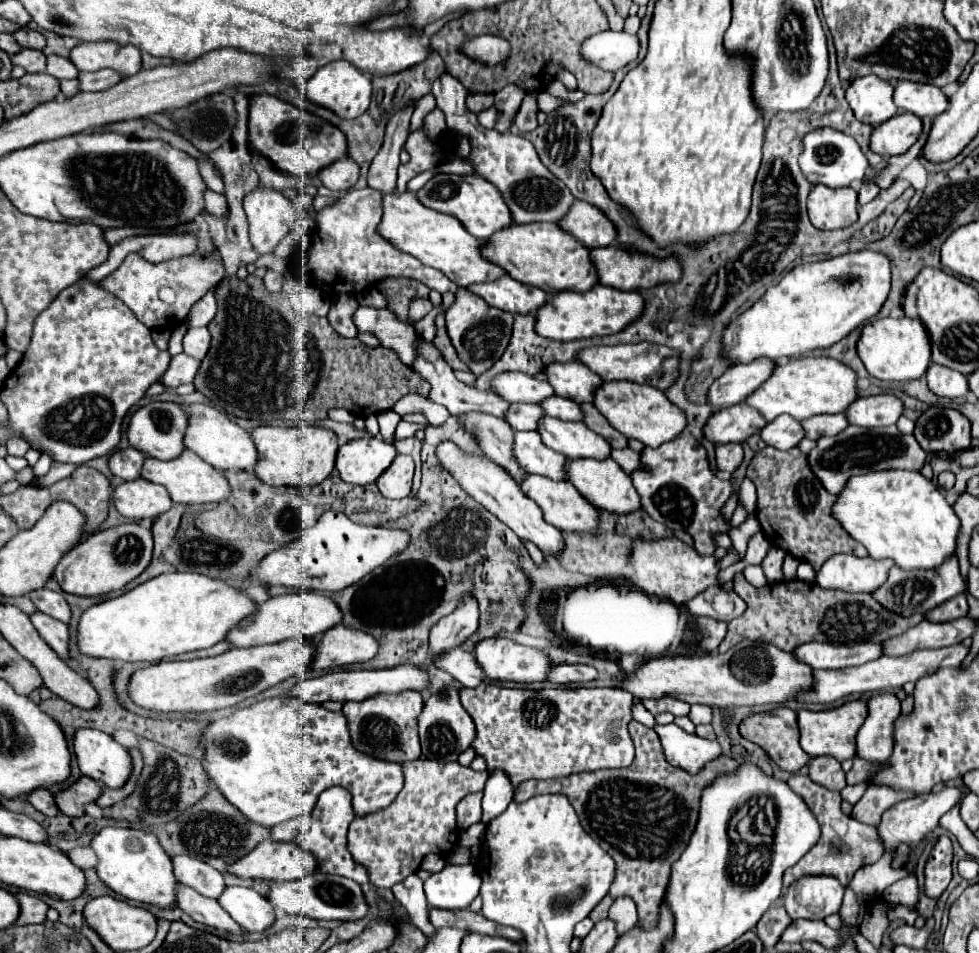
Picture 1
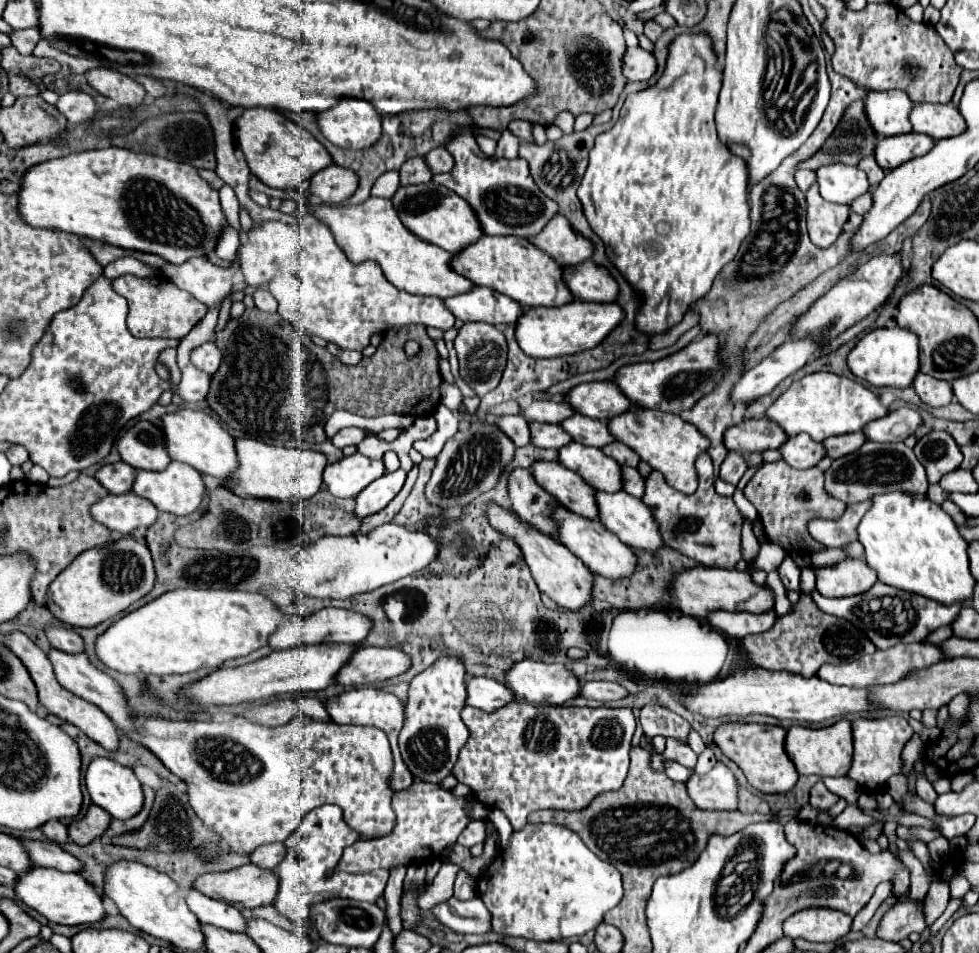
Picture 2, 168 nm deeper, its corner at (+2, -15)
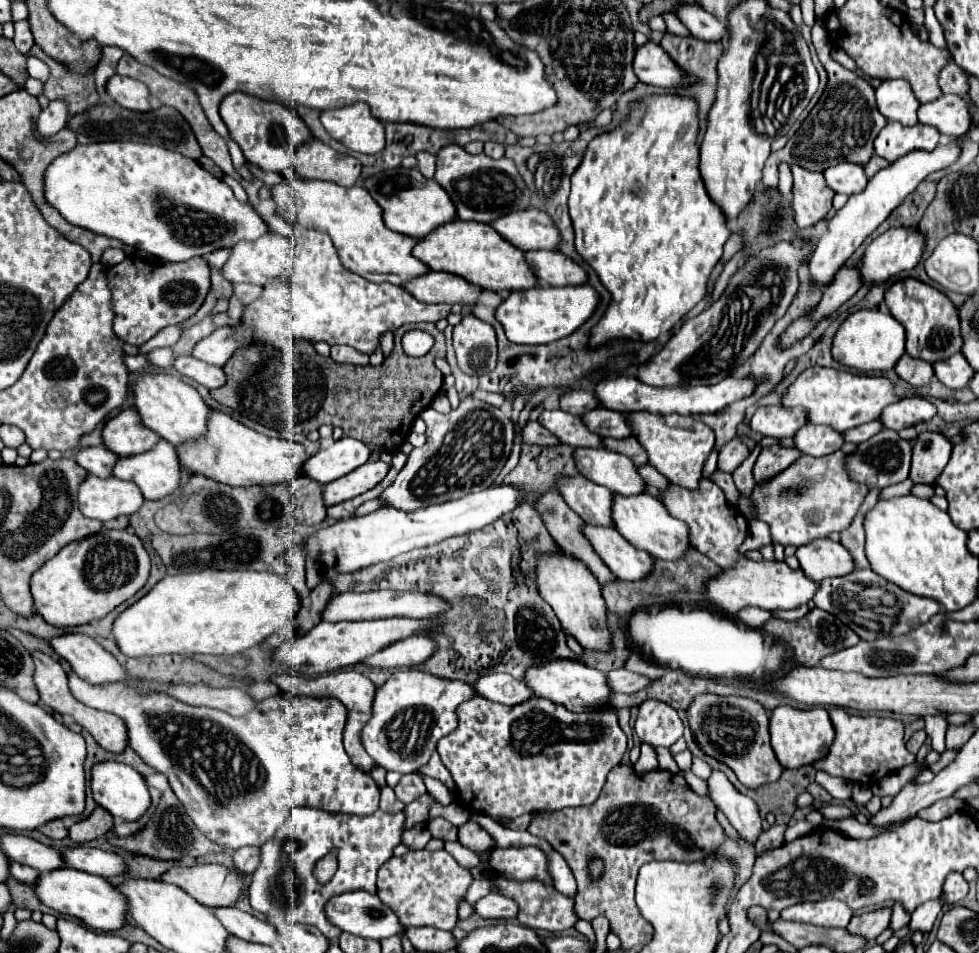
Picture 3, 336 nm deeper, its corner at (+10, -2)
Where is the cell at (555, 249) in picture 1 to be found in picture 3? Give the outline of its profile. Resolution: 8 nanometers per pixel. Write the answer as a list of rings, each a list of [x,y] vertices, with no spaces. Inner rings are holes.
[[[454,218],[452,222],[438,226],[432,234],[428,234],[428,238],[420,240],[414,246],[412,256],[422,260],[434,272],[456,274],[466,282],[492,292],[524,290],[536,284],[536,278],[524,260],[524,252],[506,242],[496,230],[492,230],[492,226],[480,222],[464,222]]]

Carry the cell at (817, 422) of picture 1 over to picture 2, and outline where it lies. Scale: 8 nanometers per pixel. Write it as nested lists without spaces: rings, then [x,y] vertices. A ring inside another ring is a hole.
[[[862,431],[852,433],[852,435],[836,435],[832,439],[824,439],[824,449],[830,459],[838,459],[838,457],[844,457],[844,455],[856,451],[864,441],[866,441],[866,437]]]

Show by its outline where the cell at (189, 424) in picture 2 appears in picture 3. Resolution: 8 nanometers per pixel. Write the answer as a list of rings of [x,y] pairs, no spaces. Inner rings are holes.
[[[146,370],[142,376],[138,376],[136,384],[132,386],[132,394],[134,394],[134,408],[140,414],[144,426],[158,432],[170,444],[178,446],[206,432],[210,408],[200,398],[200,394],[192,386],[184,384],[180,378],[160,370]]]

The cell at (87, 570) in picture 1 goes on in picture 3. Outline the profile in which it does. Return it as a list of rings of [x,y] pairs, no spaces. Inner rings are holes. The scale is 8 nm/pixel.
[[[102,530],[80,542],[70,542],[32,574],[34,610],[56,628],[90,624],[132,598],[146,584],[148,572],[150,558],[136,534],[128,530]]]

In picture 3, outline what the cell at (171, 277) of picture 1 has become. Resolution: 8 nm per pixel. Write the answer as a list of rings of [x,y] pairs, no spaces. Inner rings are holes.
[[[132,256],[110,266],[106,270],[106,280],[112,292],[112,328],[116,336],[128,344],[140,346],[162,328],[184,322],[198,312],[210,290],[210,266],[204,258],[192,258],[178,264],[152,264]]]

